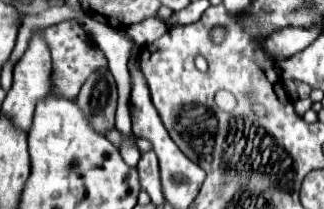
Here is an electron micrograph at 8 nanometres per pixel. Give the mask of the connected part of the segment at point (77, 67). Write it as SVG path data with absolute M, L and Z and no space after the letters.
M63 21L59 25L51 25L43 31L45 41L51 49L53 57L53 77L57 83L57 91L65 91L65 95L77 95L81 89L81 83L93 73L93 67L107 65L105 55L91 43L91 37L75 23L75 21Z

